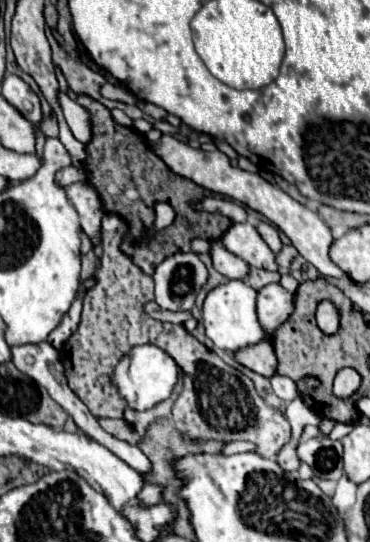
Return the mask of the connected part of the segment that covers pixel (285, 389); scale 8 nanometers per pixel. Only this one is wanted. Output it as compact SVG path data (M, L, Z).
M274 374L274 376L270 376L268 380L270 380L270 386L272 386L272 390L276 392L276 396L282 398L284 402L290 402L290 400L294 400L294 398L300 396L300 394L298 394L298 386L294 384L292 378Z

